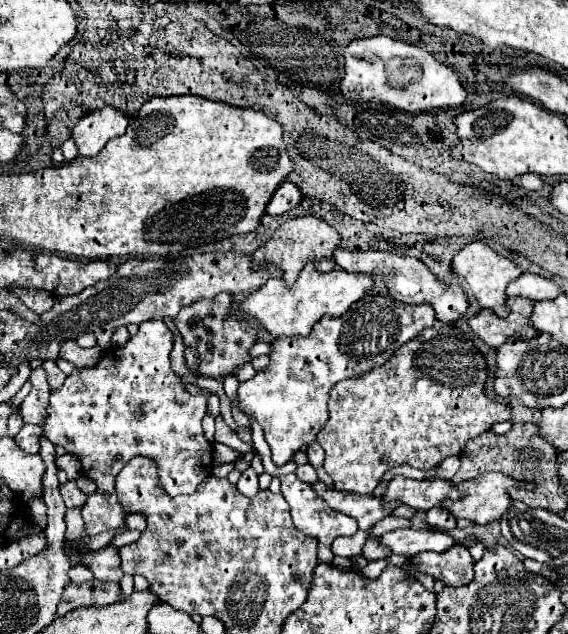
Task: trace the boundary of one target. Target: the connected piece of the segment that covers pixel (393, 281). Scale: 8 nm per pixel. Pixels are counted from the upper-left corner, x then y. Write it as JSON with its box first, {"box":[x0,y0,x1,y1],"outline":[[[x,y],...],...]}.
{"box":[333,249,467,323],"outline":[[[335,249],[333,251],[333,261],[337,263],[337,267],[349,271],[349,273],[363,273],[363,275],[371,275],[371,277],[379,277],[385,283],[385,289],[389,293],[389,297],[397,299],[397,301],[405,301],[405,299],[415,299],[415,301],[405,301],[405,303],[427,303],[435,309],[435,317],[443,323],[453,323],[459,317],[465,315],[467,309],[467,299],[465,293],[459,285],[443,285],[439,283],[429,269],[413,259],[413,257],[401,257],[397,253],[387,253],[387,251],[349,251],[349,249]]]}

